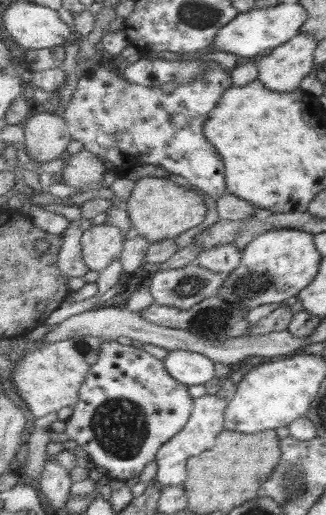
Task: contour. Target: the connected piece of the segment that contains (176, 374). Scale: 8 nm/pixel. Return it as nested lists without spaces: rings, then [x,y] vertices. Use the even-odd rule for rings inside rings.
[[[174,350],[164,359],[171,377],[188,386],[210,386],[217,380],[213,358],[193,350]]]

